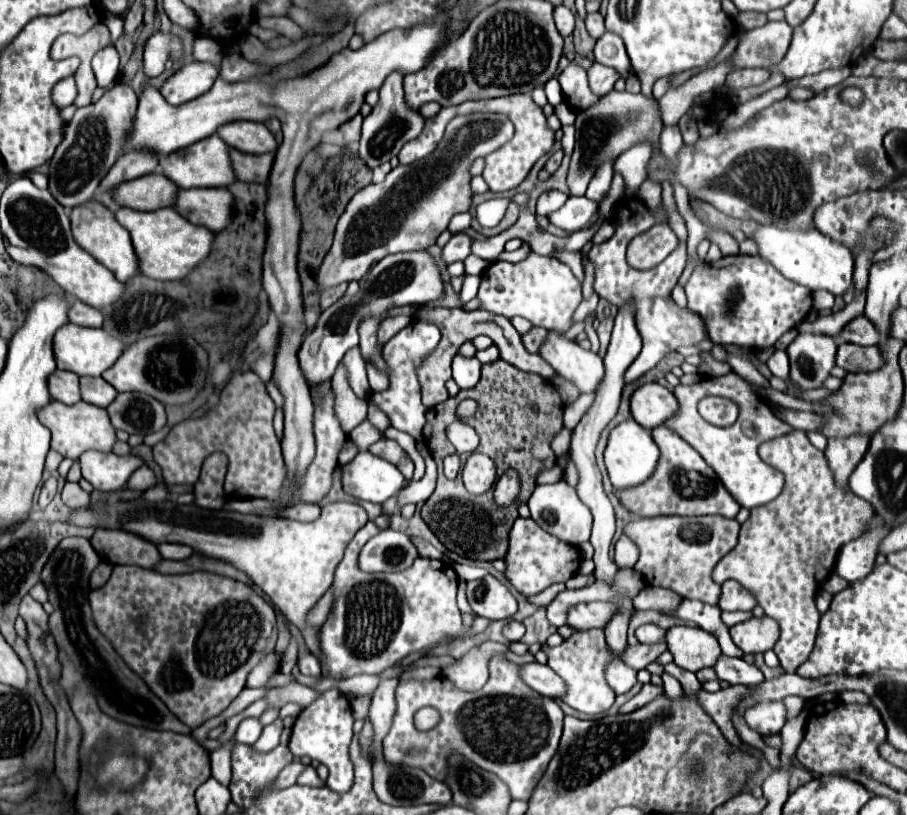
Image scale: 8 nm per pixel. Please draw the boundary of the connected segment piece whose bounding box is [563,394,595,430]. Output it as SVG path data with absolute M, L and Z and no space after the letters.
M581 394L579 396L579 400L577 402L573 402L573 404L569 404L567 408L565 408L565 428L569 428L569 430L573 430L577 424L579 424L579 420L581 420L581 416L587 412L587 408L593 404L593 394Z

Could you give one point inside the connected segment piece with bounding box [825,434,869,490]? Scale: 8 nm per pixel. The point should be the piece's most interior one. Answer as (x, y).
(843, 455)

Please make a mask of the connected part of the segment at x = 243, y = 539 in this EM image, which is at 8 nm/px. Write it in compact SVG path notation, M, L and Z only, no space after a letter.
M137 498L129 502L91 502L87 508L71 510L65 522L75 526L133 532L157 546L163 542L185 544L205 556L231 562L253 578L253 582L281 608L289 622L297 626L311 654L321 658L321 628L309 626L307 614L331 586L335 568L341 562L343 552L355 532L367 524L367 514L359 504L333 502L321 508L321 516L315 522L297 522L287 518L261 518L229 510L215 512L195 504L179 504L175 498L163 502Z

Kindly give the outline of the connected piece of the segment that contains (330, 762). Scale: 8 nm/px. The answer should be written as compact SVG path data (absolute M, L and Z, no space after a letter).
M339 690L323 692L313 704L309 704L299 716L293 726L289 750L293 756L309 756L319 760L329 768L327 786L335 792L347 792L353 786L353 762L349 758L349 744L353 738L353 714L347 698Z

